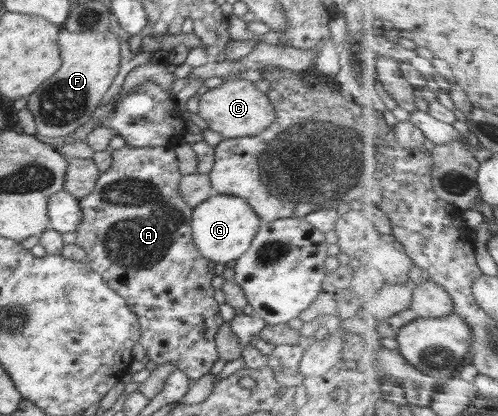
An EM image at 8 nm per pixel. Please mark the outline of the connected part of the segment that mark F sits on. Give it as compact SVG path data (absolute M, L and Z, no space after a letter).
M61 29L58 36L63 64L48 81L29 95L25 107L34 116L36 131L46 137L64 137L80 125L88 123L104 93L110 89L118 75L120 40L110 32L74 33Z

